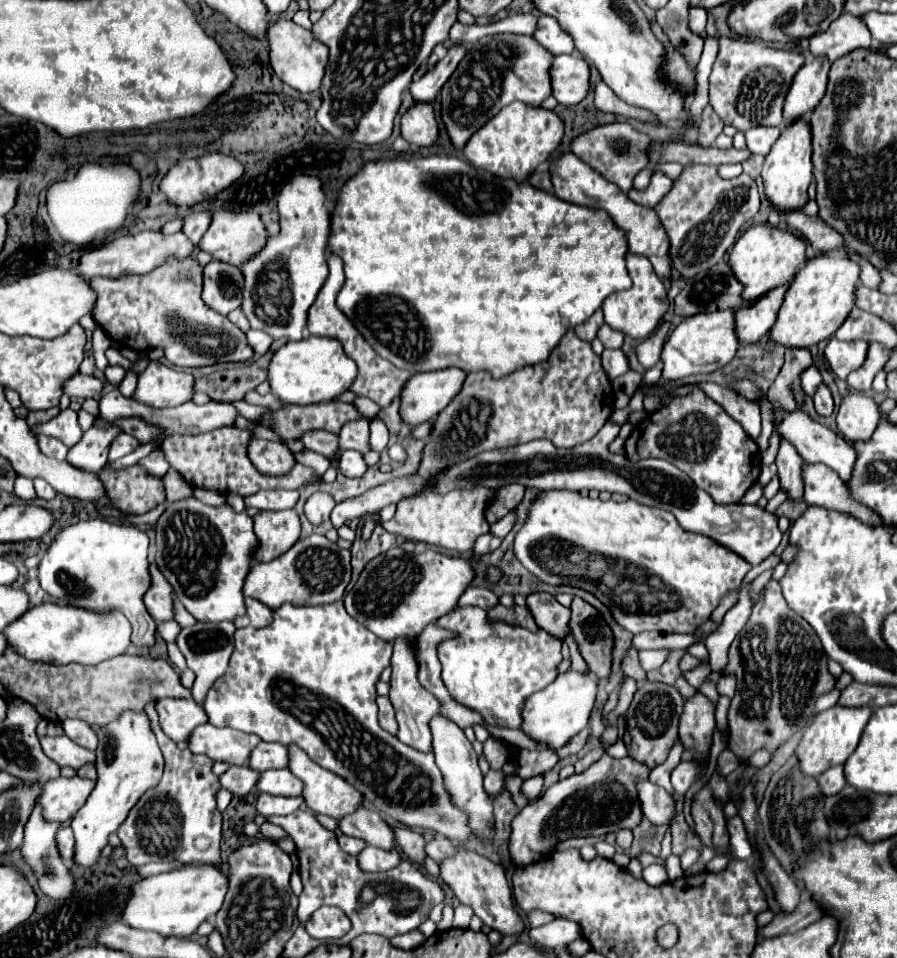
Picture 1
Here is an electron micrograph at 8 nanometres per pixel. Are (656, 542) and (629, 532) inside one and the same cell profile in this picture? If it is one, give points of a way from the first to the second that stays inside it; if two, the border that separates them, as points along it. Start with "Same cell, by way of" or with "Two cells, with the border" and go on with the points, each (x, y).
Same cell, by way of (649, 545)

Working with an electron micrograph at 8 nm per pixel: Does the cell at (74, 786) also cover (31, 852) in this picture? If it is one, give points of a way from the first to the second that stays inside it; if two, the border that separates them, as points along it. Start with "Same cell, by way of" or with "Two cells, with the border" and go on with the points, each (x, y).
Two cells, with the border (39, 800), (42, 804), (42, 813), (44, 819), (47, 819), (48, 821), (55, 821), (61, 824)

